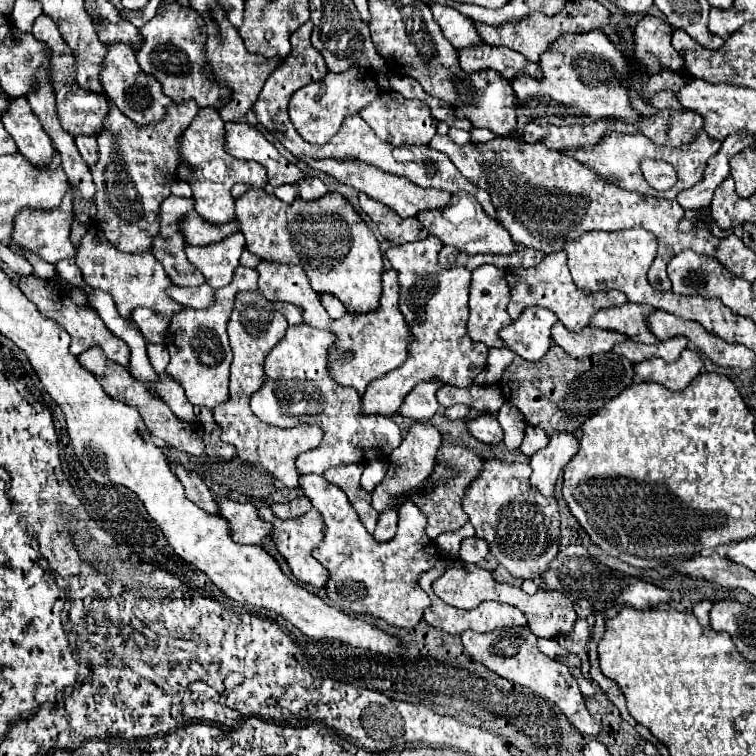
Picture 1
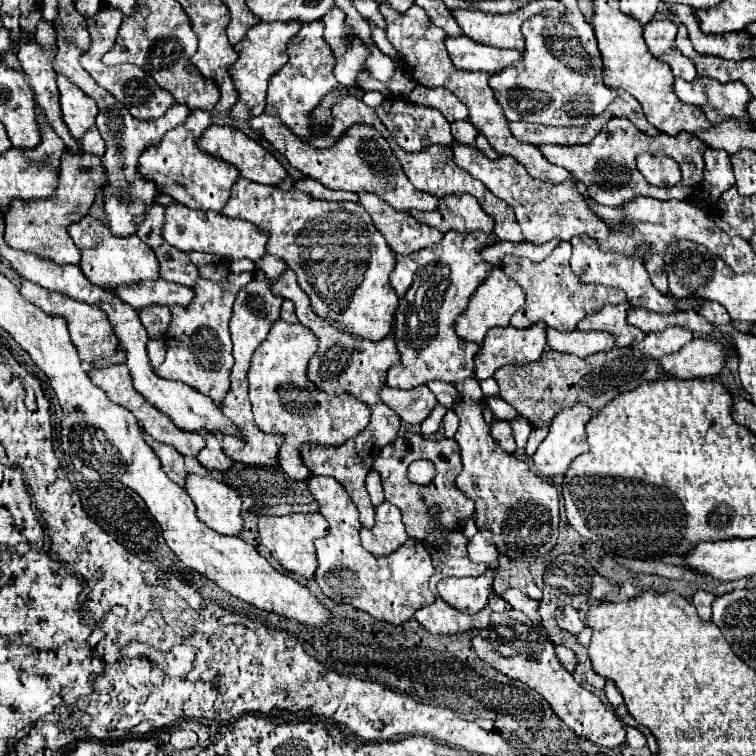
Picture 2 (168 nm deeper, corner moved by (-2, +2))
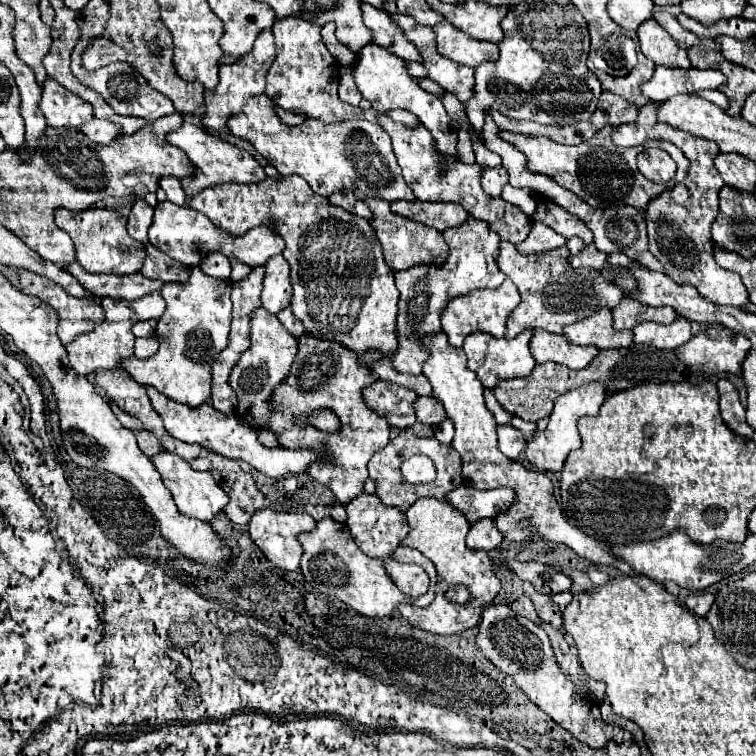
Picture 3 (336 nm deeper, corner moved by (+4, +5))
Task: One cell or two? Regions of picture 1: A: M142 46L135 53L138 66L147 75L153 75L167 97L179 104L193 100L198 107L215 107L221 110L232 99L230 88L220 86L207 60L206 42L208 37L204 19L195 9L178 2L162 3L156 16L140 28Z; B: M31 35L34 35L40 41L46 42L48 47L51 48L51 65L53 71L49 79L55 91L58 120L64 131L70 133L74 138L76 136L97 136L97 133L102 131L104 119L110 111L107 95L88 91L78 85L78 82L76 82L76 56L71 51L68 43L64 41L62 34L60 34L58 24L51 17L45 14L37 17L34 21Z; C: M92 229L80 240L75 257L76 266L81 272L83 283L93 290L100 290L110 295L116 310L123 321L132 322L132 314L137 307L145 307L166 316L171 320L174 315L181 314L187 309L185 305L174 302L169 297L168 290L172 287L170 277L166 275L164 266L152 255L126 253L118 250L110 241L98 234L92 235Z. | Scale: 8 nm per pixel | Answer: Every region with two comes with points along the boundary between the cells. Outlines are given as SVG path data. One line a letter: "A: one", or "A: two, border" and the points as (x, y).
A: one
B: one
C: one

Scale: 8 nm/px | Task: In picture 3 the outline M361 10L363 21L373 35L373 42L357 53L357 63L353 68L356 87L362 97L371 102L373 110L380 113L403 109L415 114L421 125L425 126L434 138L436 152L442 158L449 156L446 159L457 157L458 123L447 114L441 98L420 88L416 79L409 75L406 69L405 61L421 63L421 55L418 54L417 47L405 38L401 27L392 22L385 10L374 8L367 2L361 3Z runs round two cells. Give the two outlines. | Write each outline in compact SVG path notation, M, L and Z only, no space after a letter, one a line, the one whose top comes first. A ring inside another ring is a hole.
M367 2L361 3L363 21L373 35L373 41L378 46L383 46L397 58L404 61L416 61L421 63L421 55L417 52L417 47L409 42L402 34L401 27L392 22L389 14L385 10L374 8Z
M374 41L366 45L365 49L360 50L357 55L357 63L353 68L356 87L360 90L362 97L371 102L373 110L380 113L394 109L410 111L431 133L436 152L442 158L444 156L449 156L446 159L457 157L458 123L447 114L440 97L418 86L416 79L409 75L403 58L397 58L395 54L391 54L383 46L378 46Z

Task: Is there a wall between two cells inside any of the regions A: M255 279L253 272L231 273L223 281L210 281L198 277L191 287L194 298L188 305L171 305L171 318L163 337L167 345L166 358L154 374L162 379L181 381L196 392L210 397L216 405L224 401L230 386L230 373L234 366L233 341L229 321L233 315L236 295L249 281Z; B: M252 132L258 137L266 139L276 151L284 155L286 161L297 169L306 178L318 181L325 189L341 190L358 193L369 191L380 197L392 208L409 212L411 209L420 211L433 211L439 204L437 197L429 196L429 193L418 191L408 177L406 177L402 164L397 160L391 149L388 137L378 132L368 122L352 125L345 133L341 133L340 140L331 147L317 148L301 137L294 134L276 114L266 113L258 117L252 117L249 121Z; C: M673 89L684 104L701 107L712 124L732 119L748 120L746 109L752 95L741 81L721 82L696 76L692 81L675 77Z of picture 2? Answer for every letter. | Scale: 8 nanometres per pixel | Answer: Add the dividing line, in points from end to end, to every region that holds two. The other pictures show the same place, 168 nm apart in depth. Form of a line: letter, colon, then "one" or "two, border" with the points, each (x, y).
A: one
B: one
C: one

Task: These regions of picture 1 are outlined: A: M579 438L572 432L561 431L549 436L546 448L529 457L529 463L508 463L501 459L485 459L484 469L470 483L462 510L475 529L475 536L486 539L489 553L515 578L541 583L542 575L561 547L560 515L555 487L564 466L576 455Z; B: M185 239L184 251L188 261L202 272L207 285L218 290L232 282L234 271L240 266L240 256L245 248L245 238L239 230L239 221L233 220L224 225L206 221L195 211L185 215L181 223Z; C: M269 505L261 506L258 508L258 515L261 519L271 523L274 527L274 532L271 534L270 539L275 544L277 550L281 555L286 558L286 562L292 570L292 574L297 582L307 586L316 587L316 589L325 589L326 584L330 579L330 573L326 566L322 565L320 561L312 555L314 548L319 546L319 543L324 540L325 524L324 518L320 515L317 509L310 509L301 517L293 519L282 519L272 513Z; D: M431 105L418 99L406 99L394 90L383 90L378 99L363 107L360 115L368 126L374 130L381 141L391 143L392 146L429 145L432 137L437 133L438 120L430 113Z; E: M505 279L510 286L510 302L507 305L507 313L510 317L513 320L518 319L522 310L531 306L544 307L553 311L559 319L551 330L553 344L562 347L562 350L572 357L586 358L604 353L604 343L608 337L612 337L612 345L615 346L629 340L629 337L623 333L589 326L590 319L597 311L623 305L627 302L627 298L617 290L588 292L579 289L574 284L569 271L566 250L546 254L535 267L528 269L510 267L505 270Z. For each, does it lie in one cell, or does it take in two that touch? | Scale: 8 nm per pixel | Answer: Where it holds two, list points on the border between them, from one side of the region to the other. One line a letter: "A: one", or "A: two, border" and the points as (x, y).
A: two, border (529, 463), (529, 484), (543, 496), (555, 500)
B: two, border (238, 230), (234, 230), (215, 242), (202, 245), (185, 244)
C: one
D: one
E: two, border (558, 322), (561, 322), (573, 331), (580, 330), (586, 325), (588, 326)

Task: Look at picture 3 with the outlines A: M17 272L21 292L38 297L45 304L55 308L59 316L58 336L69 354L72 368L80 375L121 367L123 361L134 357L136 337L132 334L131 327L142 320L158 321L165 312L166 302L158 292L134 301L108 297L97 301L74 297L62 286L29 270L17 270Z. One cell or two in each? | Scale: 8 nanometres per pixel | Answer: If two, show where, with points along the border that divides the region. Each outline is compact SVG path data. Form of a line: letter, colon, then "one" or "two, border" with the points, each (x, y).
A: two, border (100, 300), (104, 313), (103, 319), (96, 327), (81, 333), (64, 346)

